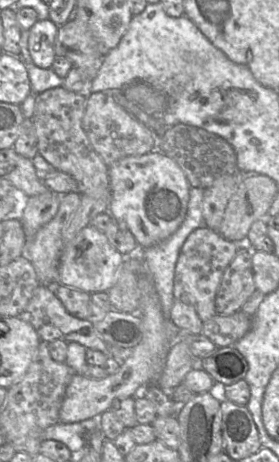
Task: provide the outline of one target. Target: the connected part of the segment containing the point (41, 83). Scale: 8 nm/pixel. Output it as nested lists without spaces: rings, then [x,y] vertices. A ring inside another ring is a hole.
[[[23,30],[19,42],[21,50],[21,54],[19,57],[21,57],[21,59],[25,63],[26,69],[28,71],[32,92],[35,94],[39,94],[48,89],[62,86],[64,78],[59,77],[51,69],[51,67],[48,69],[42,69],[33,63],[28,50],[28,38],[29,30]]]

